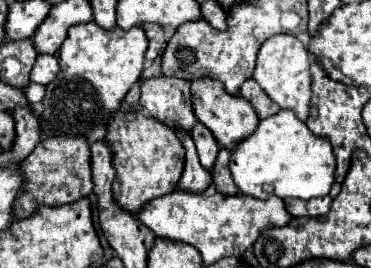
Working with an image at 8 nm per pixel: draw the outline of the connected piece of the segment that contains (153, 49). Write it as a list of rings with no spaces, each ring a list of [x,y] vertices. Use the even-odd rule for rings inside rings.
[[[143,24],[143,30],[145,30],[147,38],[149,38],[149,48],[147,48],[145,58],[155,60],[157,56],[161,56],[163,48],[165,48],[165,44],[167,44],[165,32],[163,32],[163,28],[161,28],[159,24]]]

